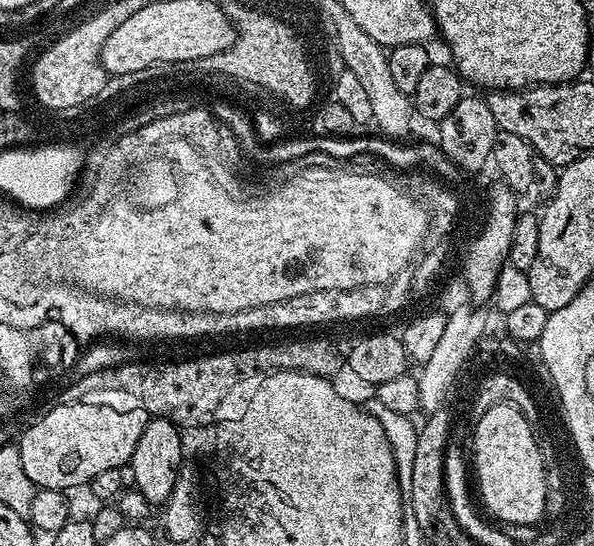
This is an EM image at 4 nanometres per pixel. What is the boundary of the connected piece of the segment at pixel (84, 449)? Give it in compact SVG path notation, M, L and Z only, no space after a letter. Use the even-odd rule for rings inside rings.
M68 400L65 406L56 406L48 410L18 440L21 454L22 471L30 478L34 486L44 490L60 490L71 492L75 486L91 483L98 472L110 472L127 467L132 461L134 448L138 448L146 424L150 421L147 410L134 408L126 411L112 406L95 406L89 400Z

